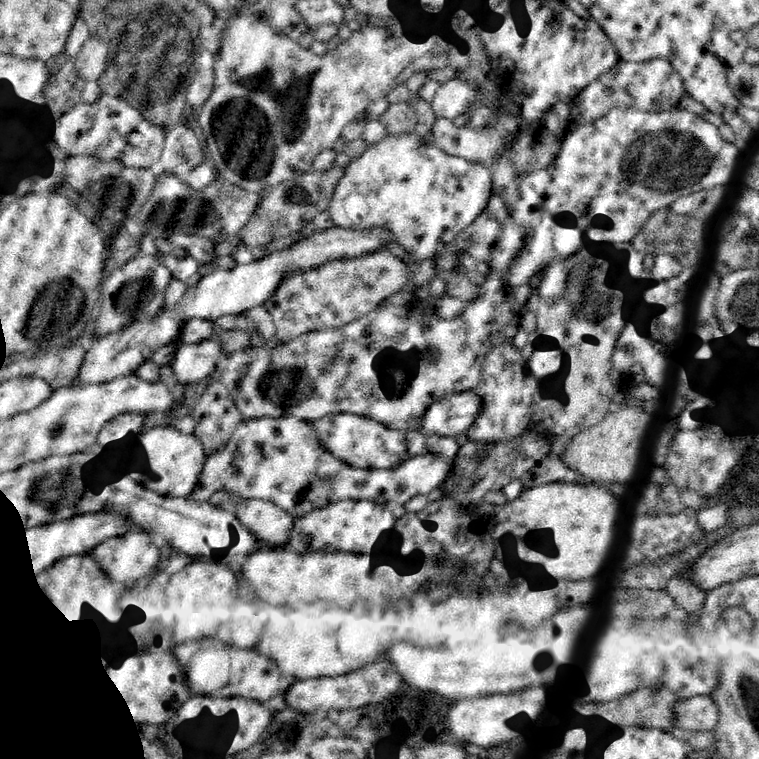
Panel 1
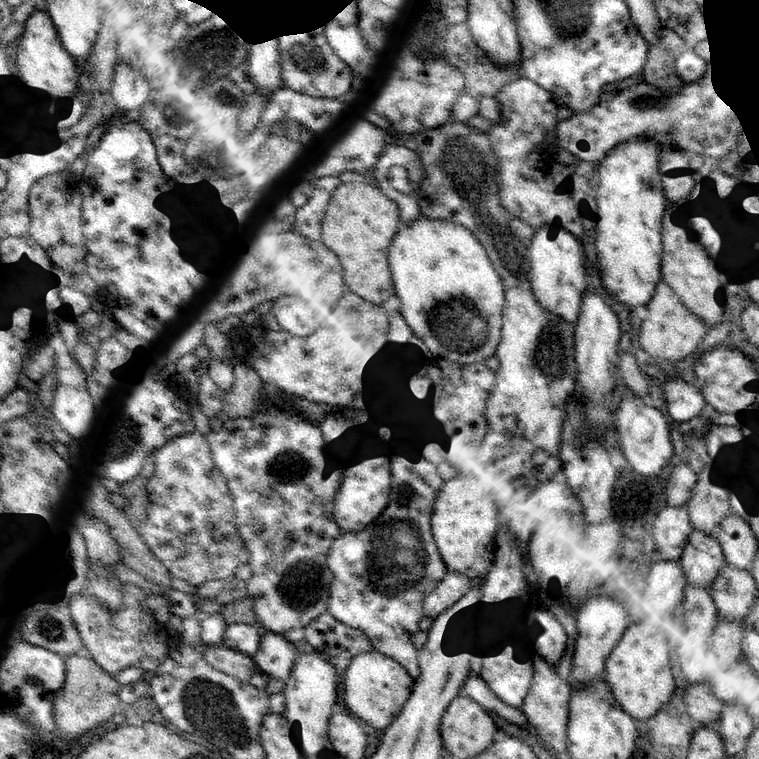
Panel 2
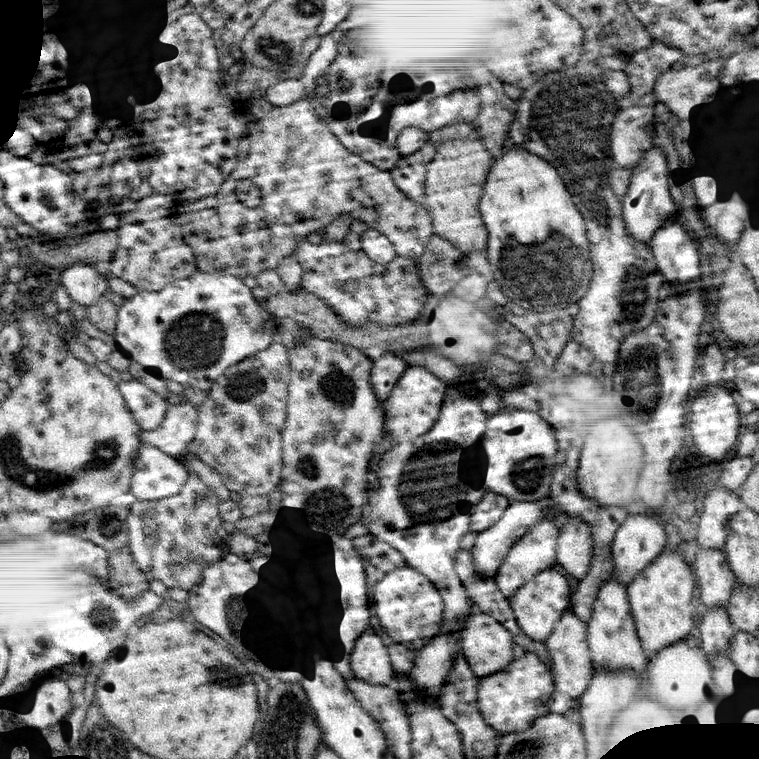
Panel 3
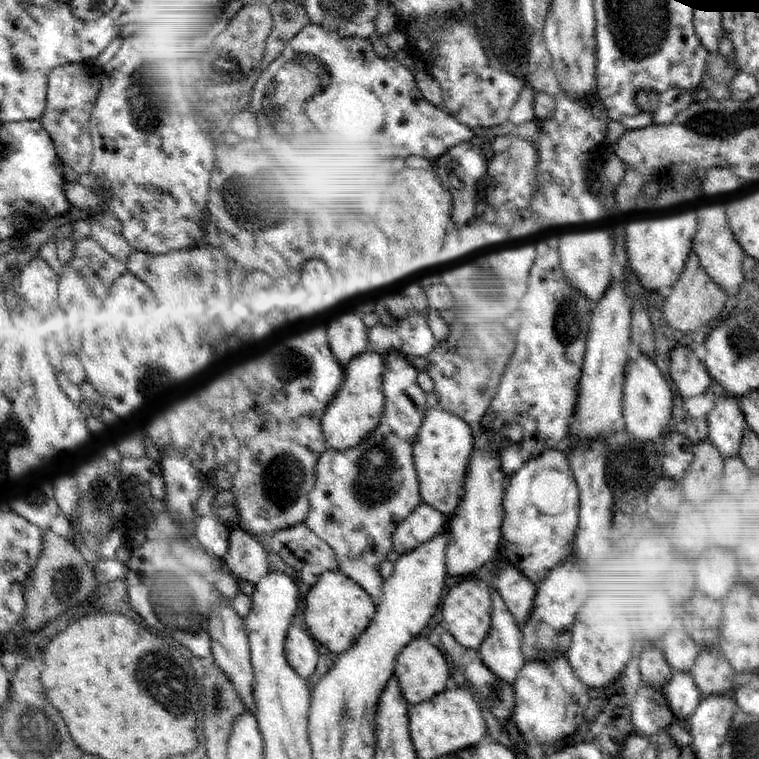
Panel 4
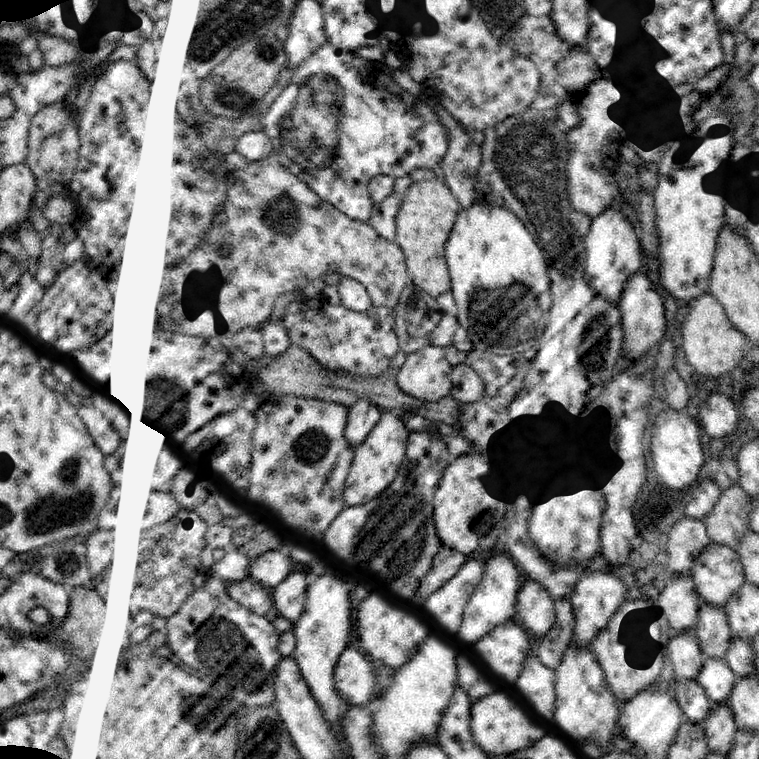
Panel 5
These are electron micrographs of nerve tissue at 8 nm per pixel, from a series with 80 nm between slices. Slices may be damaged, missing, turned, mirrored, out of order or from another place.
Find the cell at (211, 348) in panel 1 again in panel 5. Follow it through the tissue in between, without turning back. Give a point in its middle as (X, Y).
(290, 595)

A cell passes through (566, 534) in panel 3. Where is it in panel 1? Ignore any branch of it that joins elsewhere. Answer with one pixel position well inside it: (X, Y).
(245, 631)

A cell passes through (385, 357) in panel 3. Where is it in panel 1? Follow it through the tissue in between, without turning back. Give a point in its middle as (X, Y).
(458, 411)

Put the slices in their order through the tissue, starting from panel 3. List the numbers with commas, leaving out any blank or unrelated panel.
3, 5, 2, 4, 1

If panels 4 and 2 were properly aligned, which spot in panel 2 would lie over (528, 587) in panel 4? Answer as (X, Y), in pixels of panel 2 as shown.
(563, 637)

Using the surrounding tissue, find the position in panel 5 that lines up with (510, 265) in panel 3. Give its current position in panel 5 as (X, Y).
(474, 309)

